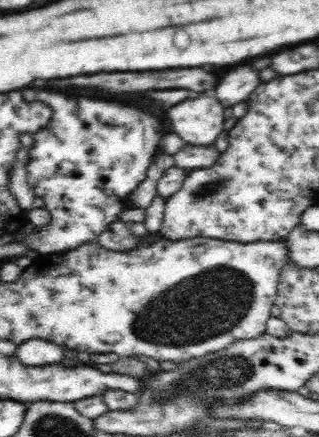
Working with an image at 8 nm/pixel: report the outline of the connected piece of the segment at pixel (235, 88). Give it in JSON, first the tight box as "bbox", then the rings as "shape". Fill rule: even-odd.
{"bbox":[215,65,261,107],"shape":[[[243,65],[229,71],[219,81],[219,85],[215,87],[215,95],[225,107],[231,107],[245,101],[257,89],[257,85],[261,85],[259,71],[255,71],[251,65]]]}

